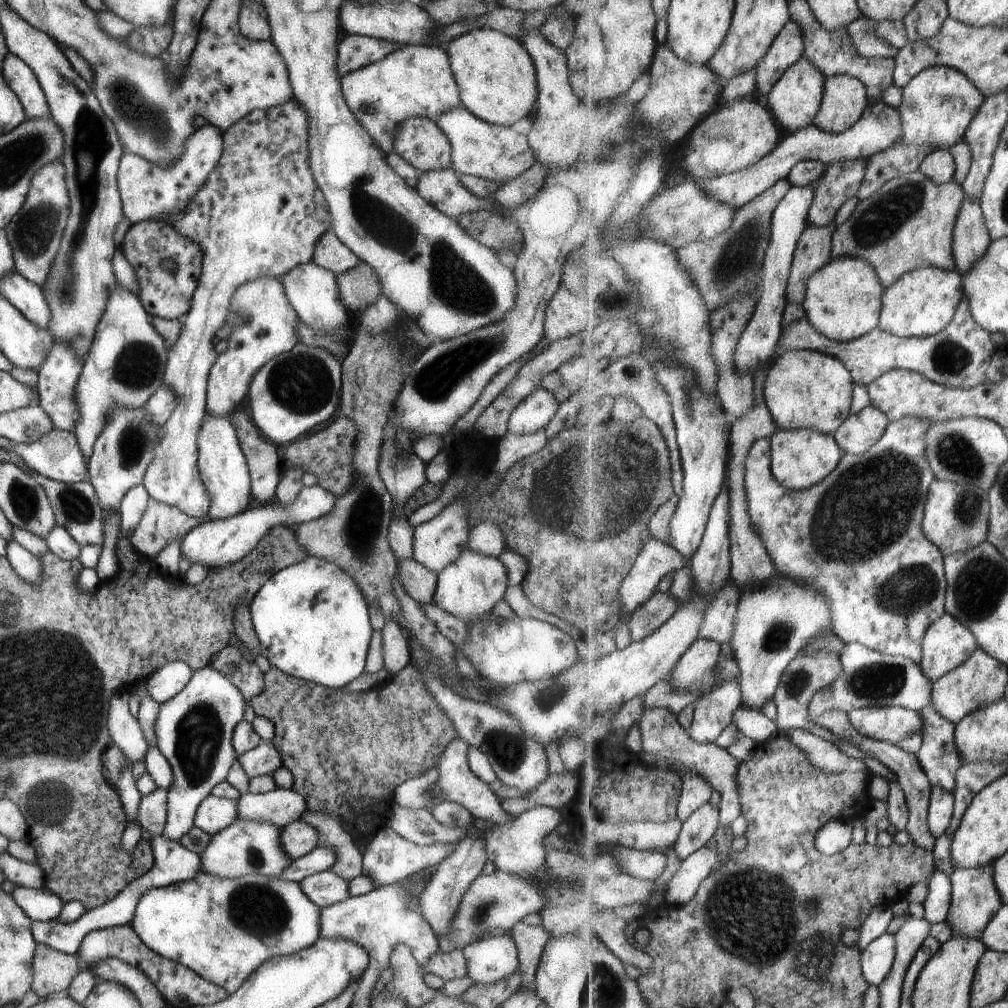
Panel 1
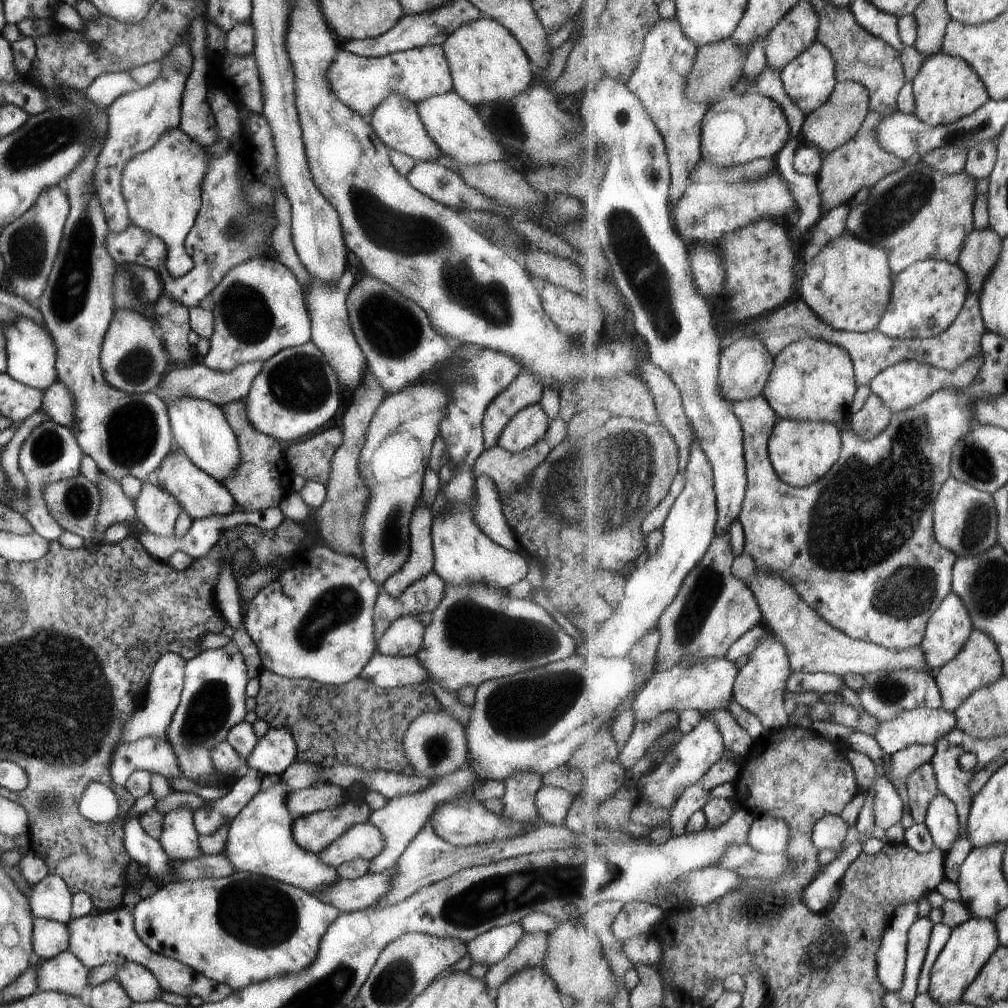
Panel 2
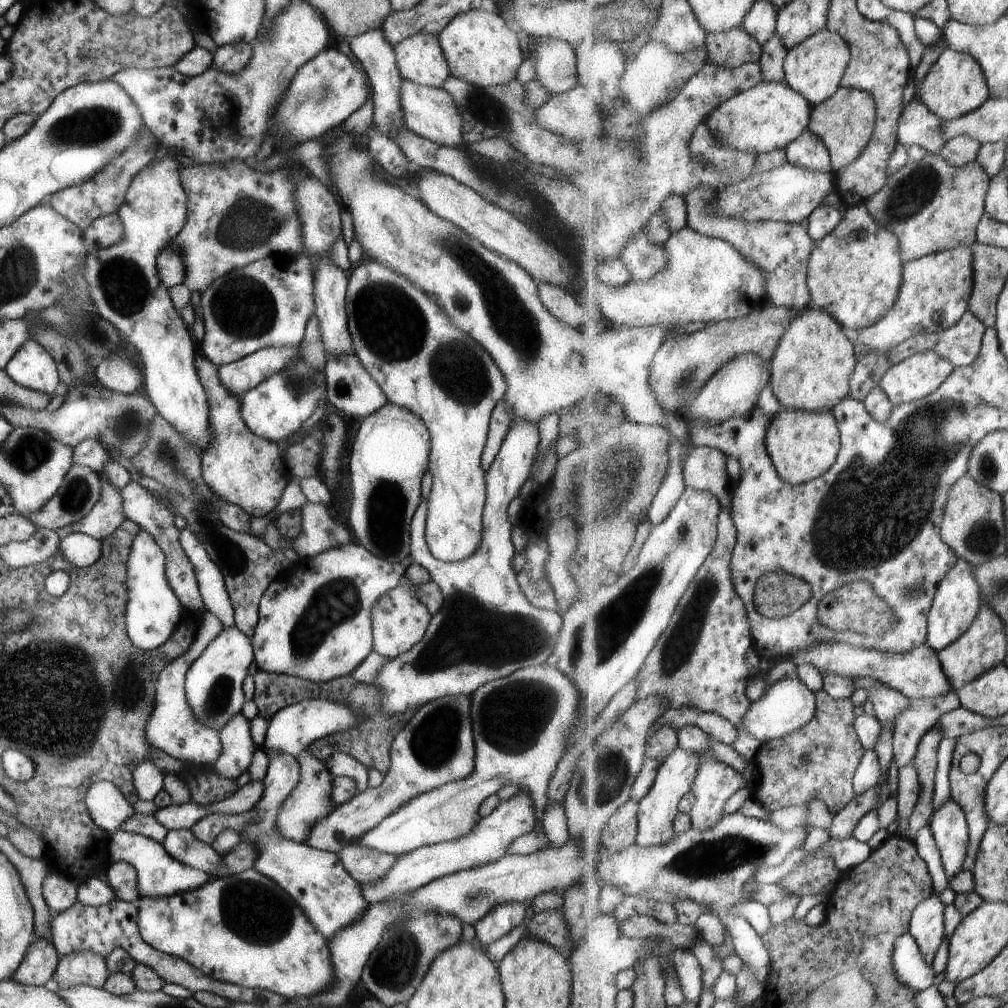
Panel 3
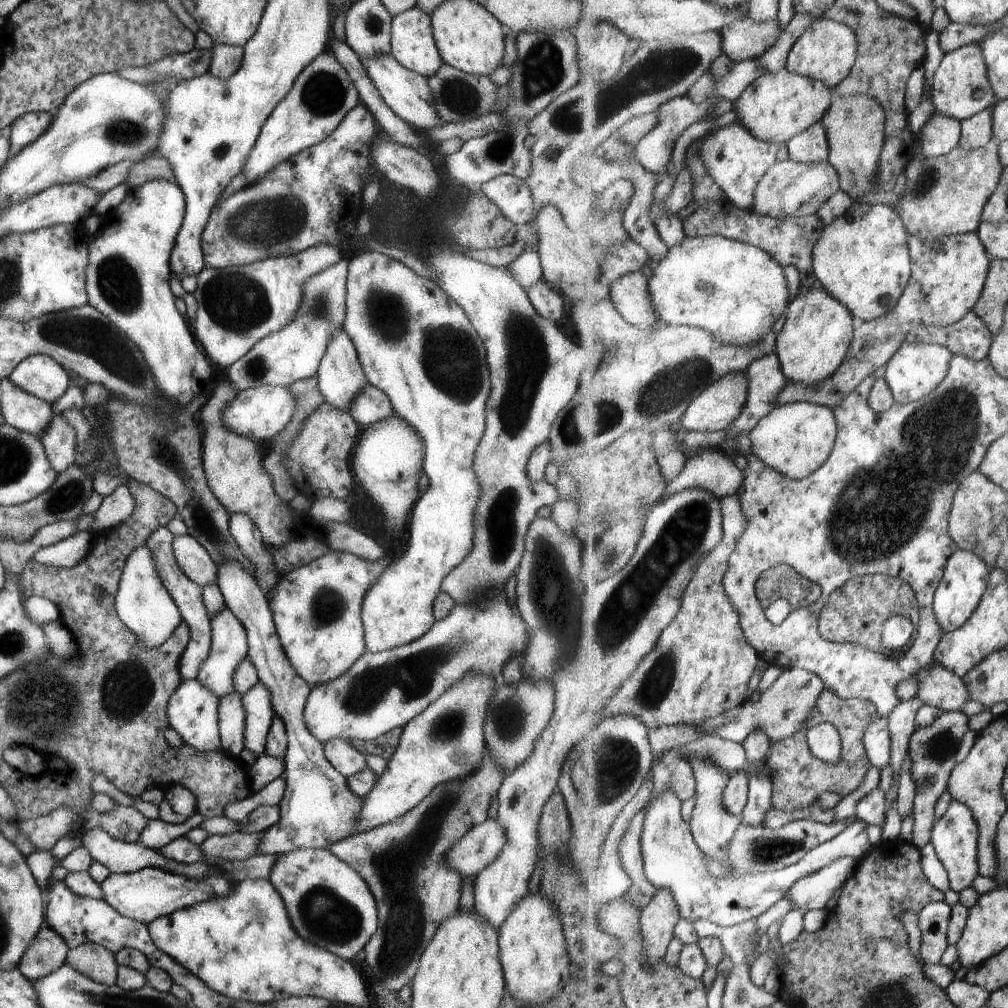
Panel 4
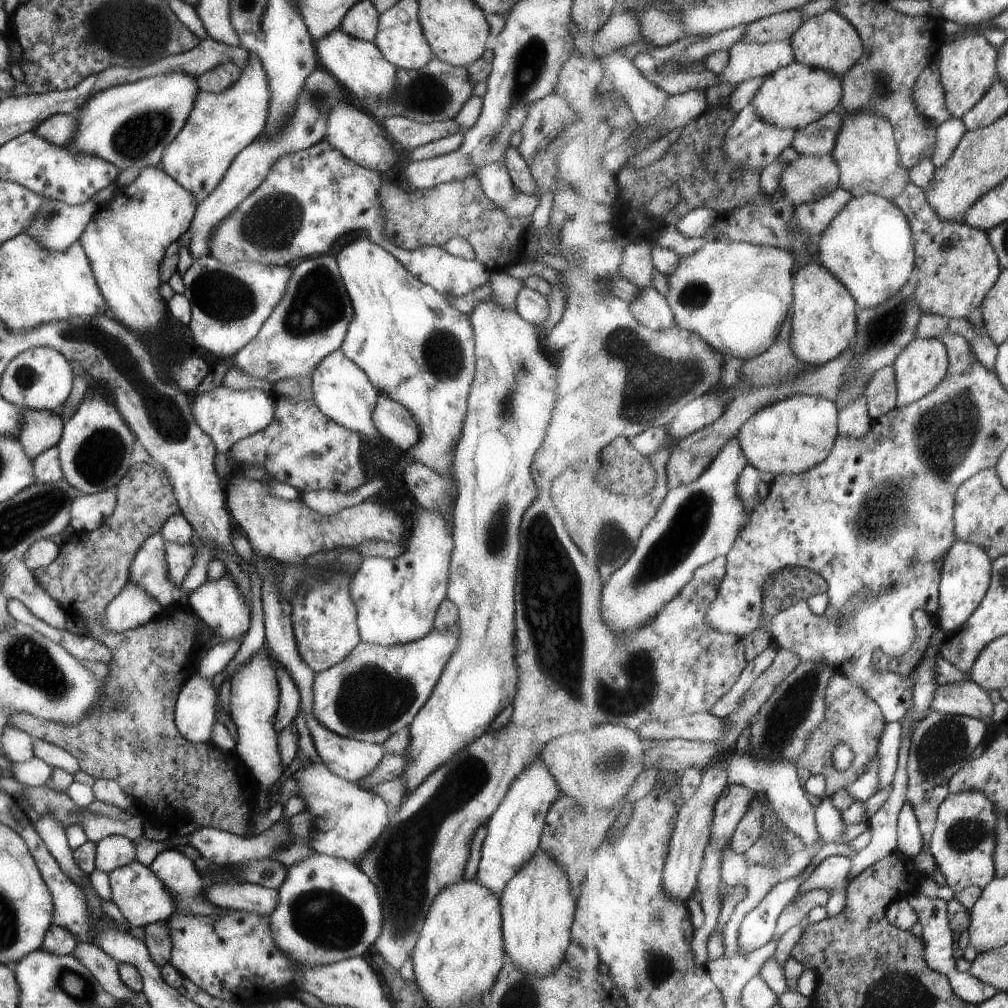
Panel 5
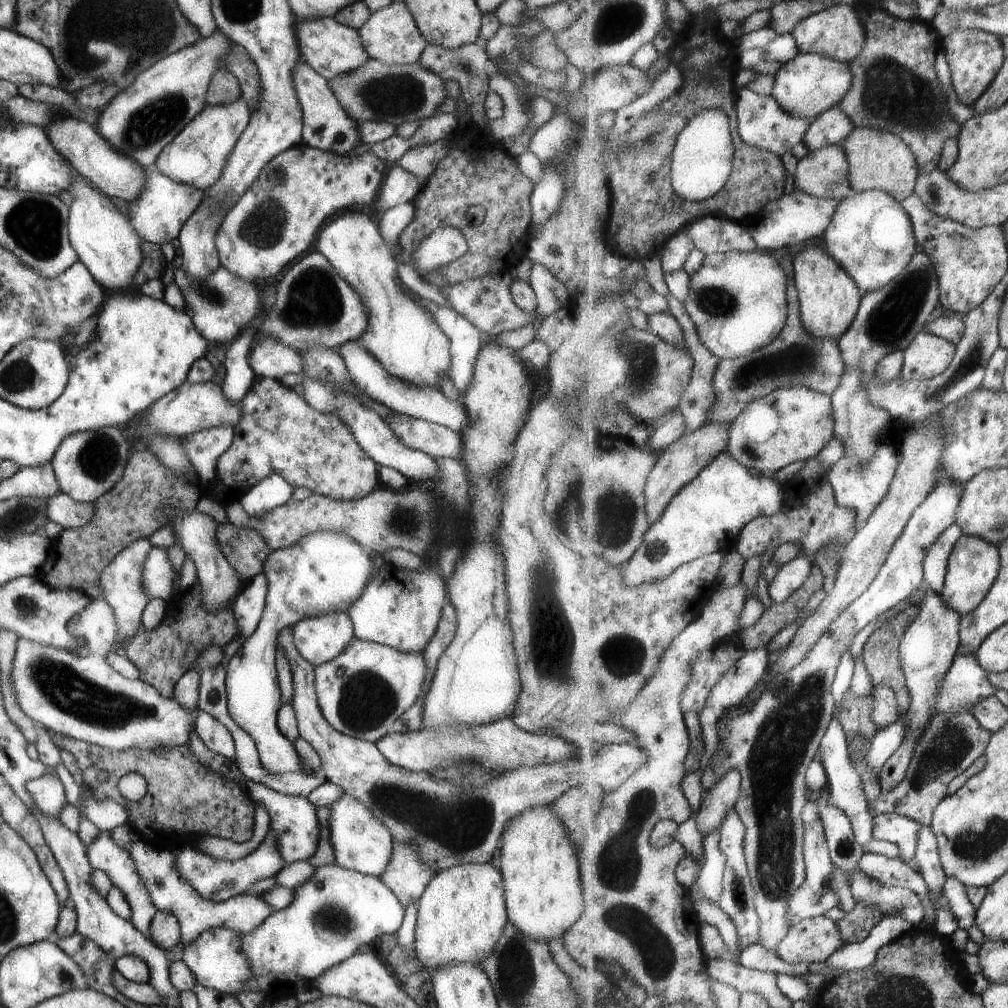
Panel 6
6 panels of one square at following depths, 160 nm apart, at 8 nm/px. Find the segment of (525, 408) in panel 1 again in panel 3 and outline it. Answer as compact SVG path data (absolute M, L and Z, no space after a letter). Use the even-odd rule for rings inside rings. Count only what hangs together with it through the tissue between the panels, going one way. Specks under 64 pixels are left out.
M524 418L513 419L501 441L499 450L484 474L486 501L482 510L482 541L478 549L458 563L444 563L433 558L424 539L424 522L428 500L421 500L410 520L409 560L427 569L430 577L439 586L442 605L430 616L423 636L406 653L388 659L376 674L371 685L380 690L380 707L386 713L402 713L417 710L422 704L447 695L466 695L479 688L484 682L507 676L514 670L529 665L544 663L552 653L562 617L557 611L534 607L525 598L511 570L510 560L514 553L509 533L512 528L506 513L508 502L520 492L522 483L530 474L530 466L538 449L539 431L534 422Z

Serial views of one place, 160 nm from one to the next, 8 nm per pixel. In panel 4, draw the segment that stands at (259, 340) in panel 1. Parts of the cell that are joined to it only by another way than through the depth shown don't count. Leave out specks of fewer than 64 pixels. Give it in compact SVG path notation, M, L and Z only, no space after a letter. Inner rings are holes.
M316 244L286 257L264 258L246 265L212 269L204 266L196 275L196 288L192 292L196 300L195 320L189 322L194 339L213 364L228 367L241 358L261 337L280 331L301 313L302 286L311 276L333 266L341 260L341 248L337 245Z

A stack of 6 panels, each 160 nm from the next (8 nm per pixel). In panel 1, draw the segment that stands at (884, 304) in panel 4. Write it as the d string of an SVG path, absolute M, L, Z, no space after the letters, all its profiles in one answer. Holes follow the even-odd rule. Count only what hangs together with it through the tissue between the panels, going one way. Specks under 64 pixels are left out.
M857 257L831 260L807 283L806 301L803 304L806 319L831 340L848 343L860 339L880 326L884 292L877 271L866 260Z

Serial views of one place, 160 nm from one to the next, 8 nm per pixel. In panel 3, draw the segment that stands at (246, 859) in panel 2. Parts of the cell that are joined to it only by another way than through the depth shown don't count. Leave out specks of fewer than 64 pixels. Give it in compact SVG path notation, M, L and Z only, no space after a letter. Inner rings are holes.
M275 750L263 752L268 758L268 765L261 779L259 800L250 809L256 815L244 824L240 840L254 847L256 857L252 867L276 882L296 902L327 942L333 933L359 918L369 904L362 897L361 884L345 872L337 853L311 848L273 831L279 807L299 782L300 772L295 757Z

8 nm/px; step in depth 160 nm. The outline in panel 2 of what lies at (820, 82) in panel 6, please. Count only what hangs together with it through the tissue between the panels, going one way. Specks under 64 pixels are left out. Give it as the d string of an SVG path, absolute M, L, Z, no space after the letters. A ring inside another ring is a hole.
M753 85L747 92L732 93L722 102L709 107L702 123L701 153L702 158L705 158L709 164L727 168L727 166L737 166L737 164L746 164L753 160L779 155L779 152L787 146L789 138L791 138L791 126L789 126L789 120L783 108L775 100L760 94L757 85Z

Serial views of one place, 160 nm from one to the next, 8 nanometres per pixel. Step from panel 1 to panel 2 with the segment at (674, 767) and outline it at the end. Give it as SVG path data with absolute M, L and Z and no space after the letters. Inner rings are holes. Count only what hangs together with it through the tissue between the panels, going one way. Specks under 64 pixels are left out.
M691 785L683 790L671 812L670 826L674 836L685 834L689 820L704 809L709 800L709 791L701 786Z

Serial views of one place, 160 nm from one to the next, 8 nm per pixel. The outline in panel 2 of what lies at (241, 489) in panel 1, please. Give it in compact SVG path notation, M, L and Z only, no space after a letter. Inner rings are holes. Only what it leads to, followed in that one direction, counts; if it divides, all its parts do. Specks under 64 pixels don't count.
M195 397L176 399L174 403L165 405L169 424L176 444L197 468L204 470L216 481L231 478L239 466L240 452L235 435L226 421L220 406Z

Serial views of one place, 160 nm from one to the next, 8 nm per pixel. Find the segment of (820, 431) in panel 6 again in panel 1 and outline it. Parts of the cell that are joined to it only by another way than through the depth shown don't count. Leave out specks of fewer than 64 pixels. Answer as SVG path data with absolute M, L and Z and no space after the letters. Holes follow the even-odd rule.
M777 428L769 438L772 444L771 456L775 478L790 491L802 491L823 482L844 457L844 452L832 435L813 429L785 430Z

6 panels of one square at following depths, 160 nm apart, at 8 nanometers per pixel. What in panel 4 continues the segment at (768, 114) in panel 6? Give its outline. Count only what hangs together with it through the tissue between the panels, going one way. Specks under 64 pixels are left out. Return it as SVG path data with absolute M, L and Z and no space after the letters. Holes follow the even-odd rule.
M739 122L711 132L702 142L700 157L707 167L711 178L719 188L728 196L727 200L742 209L751 209L754 203L754 192L759 181L767 171L778 161L780 149L778 143L766 143L755 138Z

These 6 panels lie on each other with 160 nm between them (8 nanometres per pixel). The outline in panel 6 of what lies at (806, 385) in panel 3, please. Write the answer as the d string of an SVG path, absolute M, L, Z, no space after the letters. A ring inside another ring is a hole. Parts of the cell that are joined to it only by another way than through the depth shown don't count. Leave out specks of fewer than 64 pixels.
M808 244L792 261L803 326L816 339L833 339L838 342L858 316L863 299L862 290L825 247L819 247L818 244L815 247Z

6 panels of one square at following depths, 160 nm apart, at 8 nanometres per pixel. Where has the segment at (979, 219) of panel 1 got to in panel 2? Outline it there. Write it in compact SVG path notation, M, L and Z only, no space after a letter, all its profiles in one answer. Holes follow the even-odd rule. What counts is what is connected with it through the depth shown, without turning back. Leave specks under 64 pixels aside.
M975 229L967 236L958 264L968 274L970 292L981 296L983 284L995 270L1001 252L1003 252L1003 238L993 229Z

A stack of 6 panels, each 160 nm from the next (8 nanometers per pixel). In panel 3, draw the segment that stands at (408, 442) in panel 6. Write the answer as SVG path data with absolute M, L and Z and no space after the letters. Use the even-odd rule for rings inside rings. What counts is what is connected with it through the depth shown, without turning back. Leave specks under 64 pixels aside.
M339 353L327 355L324 367L322 368L324 379L326 380L326 402L329 408L337 412L341 410L346 414L348 421L357 418L365 418L374 410L377 410L386 400L386 396L379 388L379 385L367 374L367 371L361 366L355 353Z

